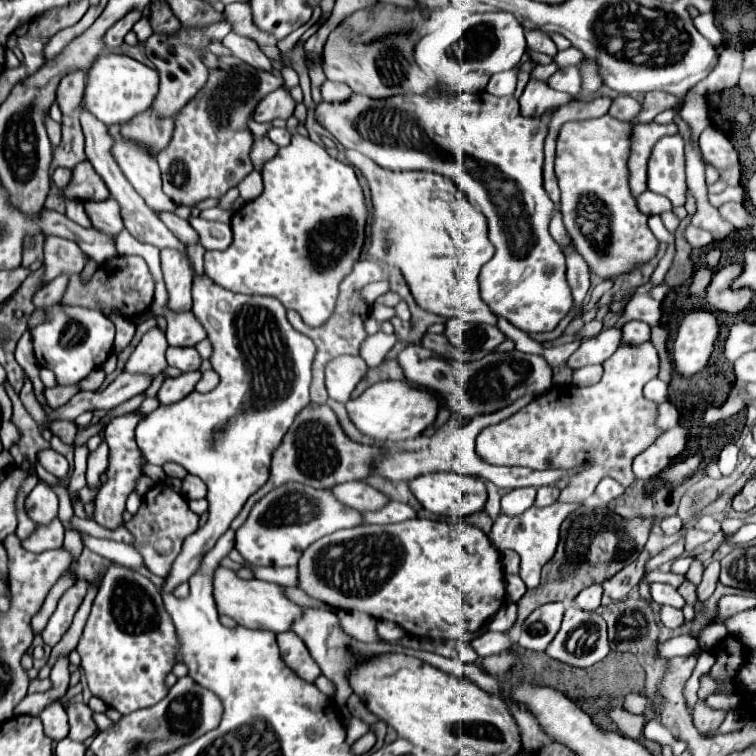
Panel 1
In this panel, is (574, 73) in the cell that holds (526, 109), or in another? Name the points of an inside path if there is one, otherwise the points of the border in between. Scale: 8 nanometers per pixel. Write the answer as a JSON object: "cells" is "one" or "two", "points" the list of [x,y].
{"cells":"two","points":[[547,82],[547,85],[549,85],[549,87],[552,87],[554,90],[562,91],[572,96]]}

